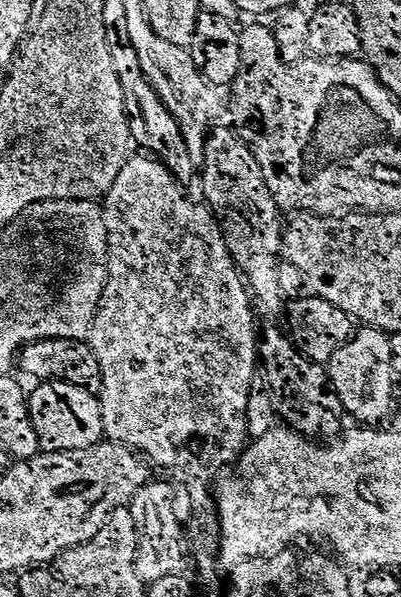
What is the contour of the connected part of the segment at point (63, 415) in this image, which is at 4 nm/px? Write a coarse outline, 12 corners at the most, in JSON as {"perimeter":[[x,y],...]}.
{"perimeter":[[44,379],[27,398],[48,451],[103,442],[104,411],[91,389]]}

